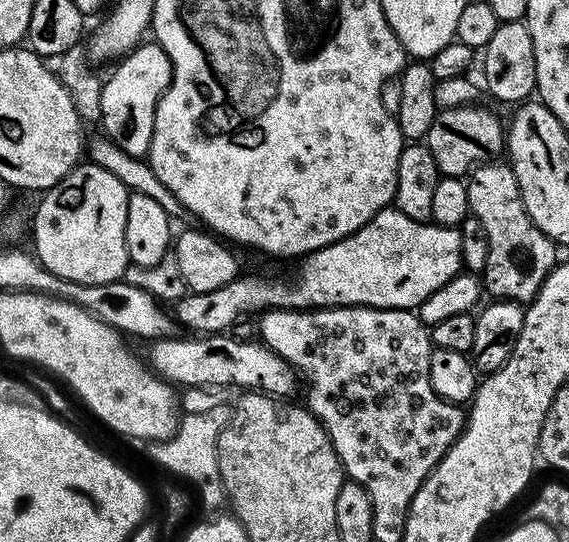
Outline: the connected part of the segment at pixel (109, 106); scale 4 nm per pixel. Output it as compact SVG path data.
M143 41L133 51L121 56L118 68L104 79L100 97L100 127L104 135L132 158L149 156L154 132L156 105L165 93L174 70L164 49L153 41Z

